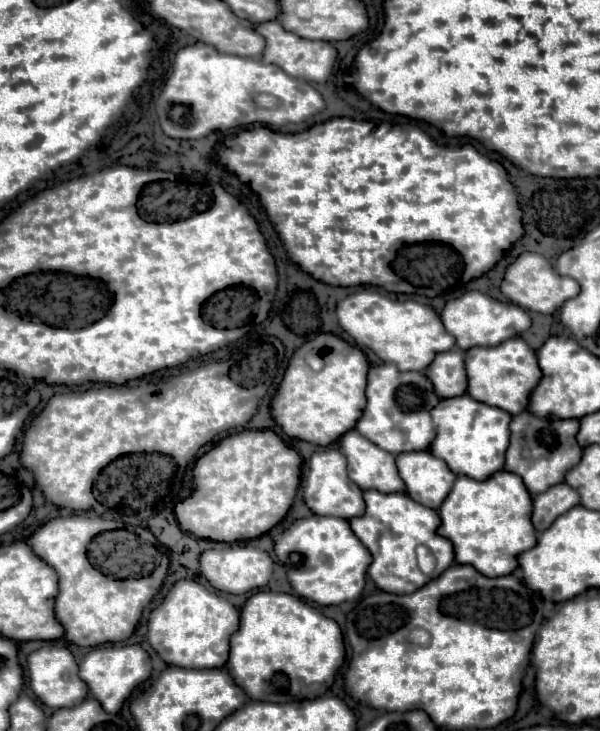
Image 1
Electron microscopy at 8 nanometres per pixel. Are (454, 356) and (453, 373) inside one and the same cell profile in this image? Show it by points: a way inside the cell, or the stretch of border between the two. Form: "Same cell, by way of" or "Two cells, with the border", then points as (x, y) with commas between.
Same cell, by way of (459, 371)

